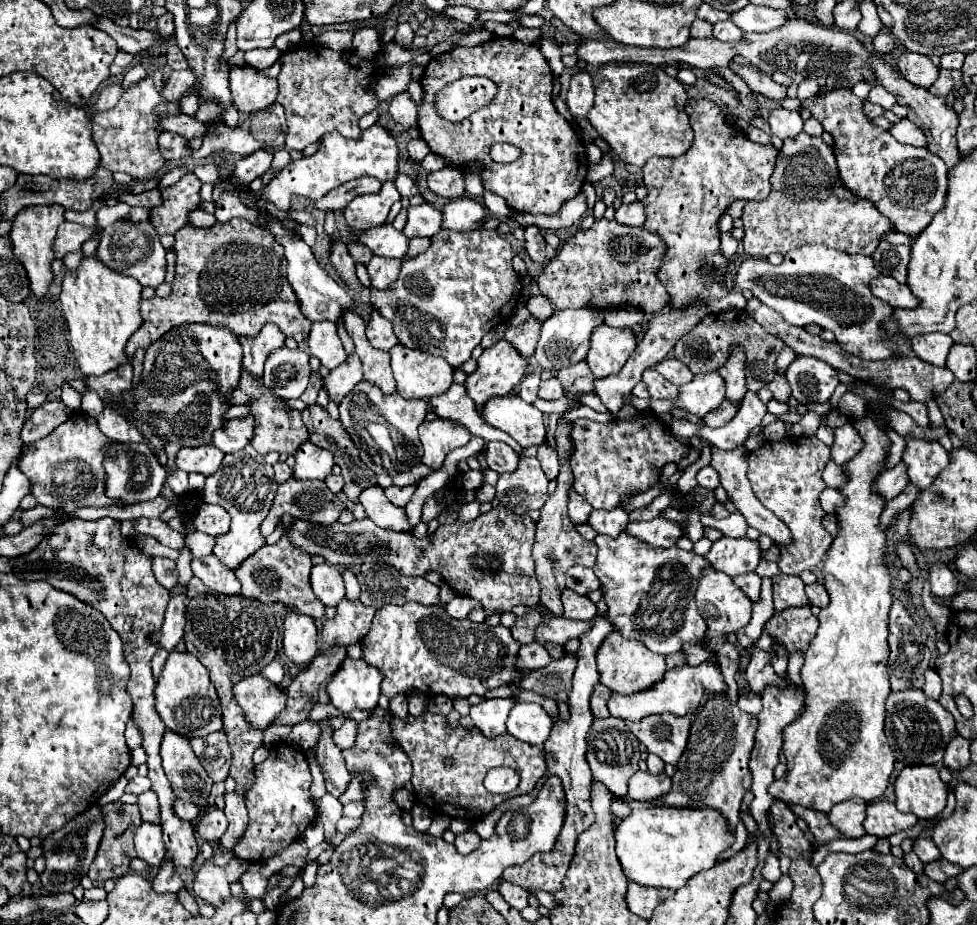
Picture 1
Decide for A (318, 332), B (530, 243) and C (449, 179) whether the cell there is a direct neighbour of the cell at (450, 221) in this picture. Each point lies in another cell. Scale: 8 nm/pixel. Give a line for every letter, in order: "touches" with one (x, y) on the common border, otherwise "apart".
A: apart
B: apart
C: touches (457, 198)

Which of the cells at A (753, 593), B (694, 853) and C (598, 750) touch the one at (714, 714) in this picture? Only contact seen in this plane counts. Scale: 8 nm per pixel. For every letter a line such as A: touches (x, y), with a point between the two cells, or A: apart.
A: apart
B: touches (691, 808)
C: touches (619, 796)

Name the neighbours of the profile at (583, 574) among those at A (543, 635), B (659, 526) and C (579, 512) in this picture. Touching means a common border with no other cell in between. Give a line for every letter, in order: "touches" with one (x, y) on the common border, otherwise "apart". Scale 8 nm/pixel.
A: apart
B: apart
C: apart

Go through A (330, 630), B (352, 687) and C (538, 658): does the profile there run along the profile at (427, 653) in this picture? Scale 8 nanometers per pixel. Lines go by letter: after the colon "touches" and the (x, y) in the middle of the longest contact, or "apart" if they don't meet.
A: touches (370, 626)
B: touches (378, 669)
C: touches (515, 662)

